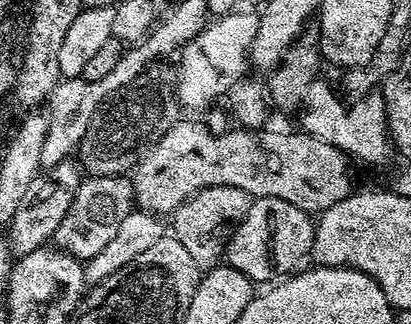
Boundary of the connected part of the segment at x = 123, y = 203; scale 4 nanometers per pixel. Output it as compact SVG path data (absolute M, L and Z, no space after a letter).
M126 175L87 176L75 191L69 210L65 210L65 216L57 226L54 247L81 261L91 260L93 254L101 254L101 249L112 240L113 234L117 234L121 218L133 211L134 201L135 188Z

